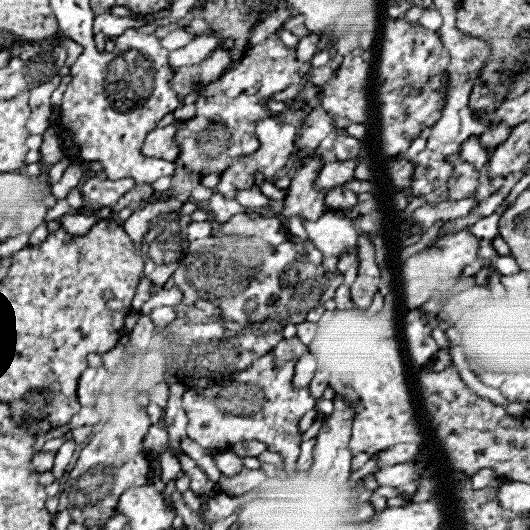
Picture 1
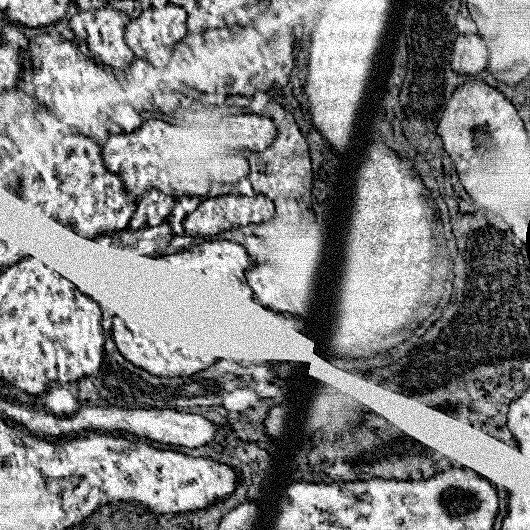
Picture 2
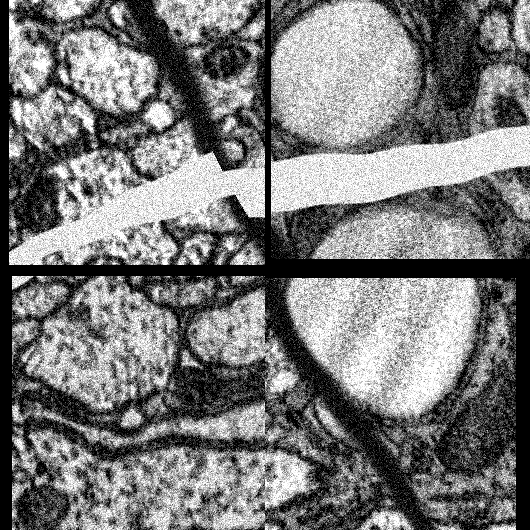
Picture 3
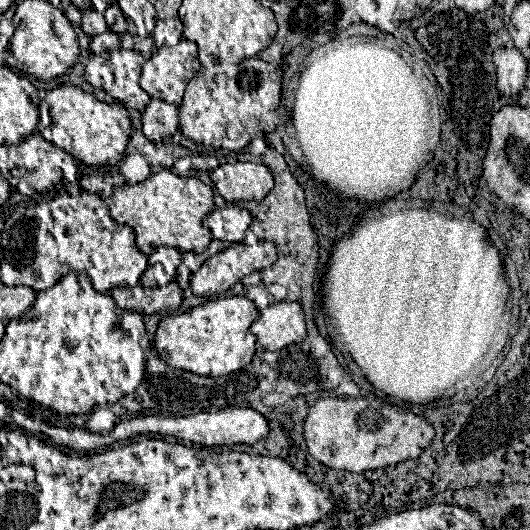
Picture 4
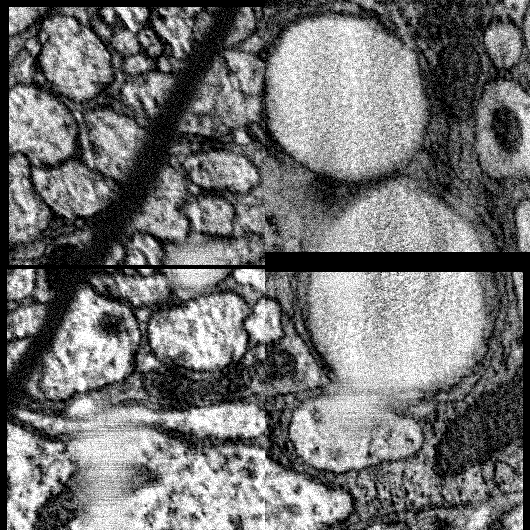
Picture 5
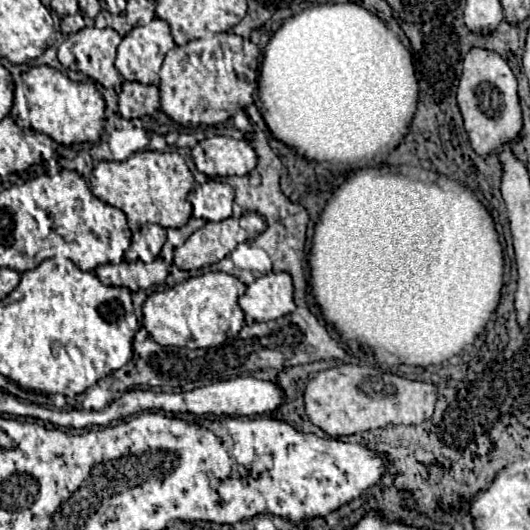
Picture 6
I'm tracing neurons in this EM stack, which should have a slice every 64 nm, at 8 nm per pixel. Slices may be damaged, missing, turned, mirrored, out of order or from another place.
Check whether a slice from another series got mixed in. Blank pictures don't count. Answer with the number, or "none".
1

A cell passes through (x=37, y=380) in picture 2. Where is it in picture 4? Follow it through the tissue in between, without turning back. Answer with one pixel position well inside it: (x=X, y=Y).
(x=74, y=349)

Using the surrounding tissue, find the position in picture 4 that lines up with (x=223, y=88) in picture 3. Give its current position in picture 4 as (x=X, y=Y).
(x=249, y=109)

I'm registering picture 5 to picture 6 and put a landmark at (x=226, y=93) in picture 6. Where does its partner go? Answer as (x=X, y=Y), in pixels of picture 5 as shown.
(x=229, y=109)

